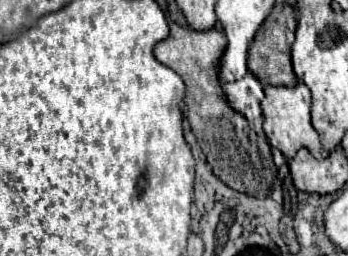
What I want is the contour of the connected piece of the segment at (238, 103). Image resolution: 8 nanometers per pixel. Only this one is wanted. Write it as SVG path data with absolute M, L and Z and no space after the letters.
M250 71L240 81L224 83L224 93L226 93L226 99L228 99L230 107L236 109L240 115L244 115L248 121L262 115L260 97L252 89L262 89L262 83Z

